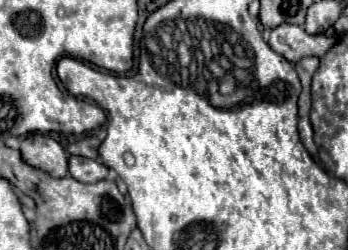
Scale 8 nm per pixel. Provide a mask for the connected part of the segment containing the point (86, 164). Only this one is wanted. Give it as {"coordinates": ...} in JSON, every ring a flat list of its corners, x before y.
{"coordinates":[[71,156,69,158,69,174,79,180,79,182,99,182,107,176,107,166,91,160,91,158,83,158,83,156]]}

